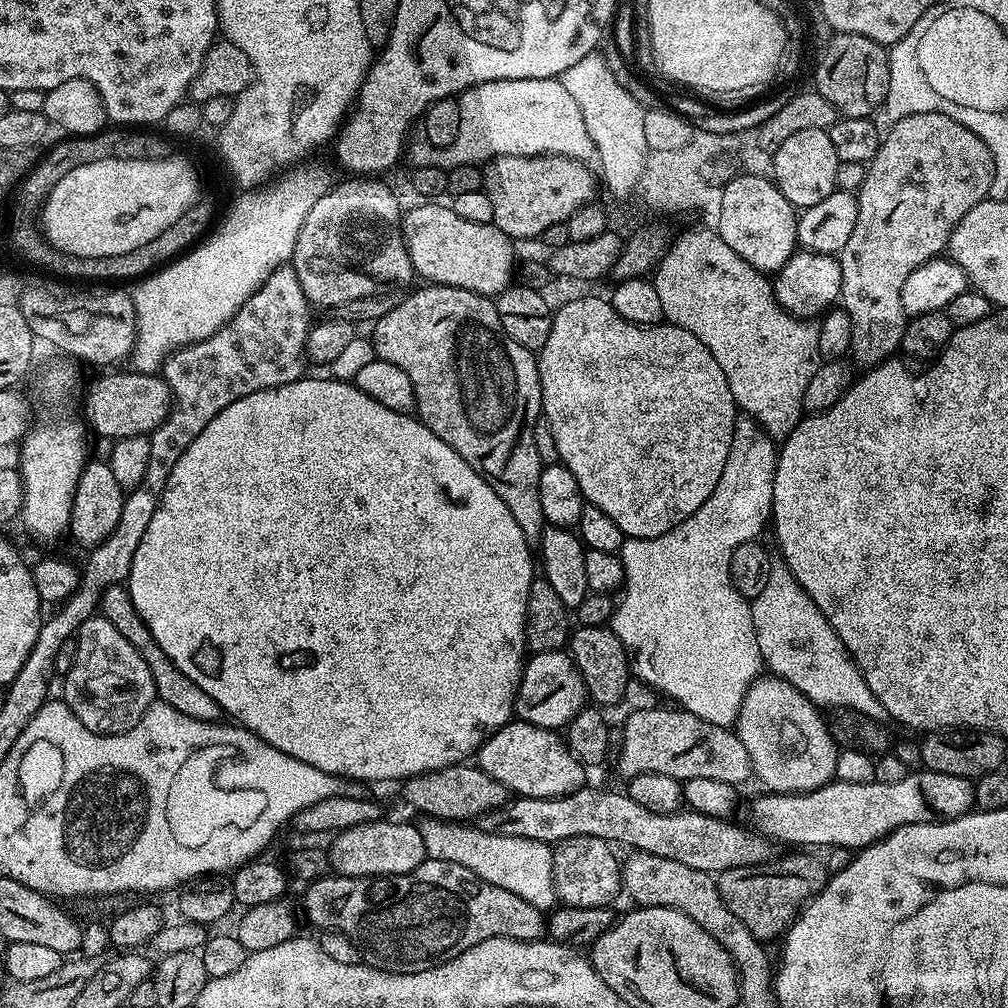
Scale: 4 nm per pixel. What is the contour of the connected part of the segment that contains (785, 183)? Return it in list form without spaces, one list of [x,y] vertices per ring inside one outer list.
[[[828,129],[798,130],[798,134],[790,134],[778,150],[771,153],[772,172],[771,179],[782,190],[782,194],[792,203],[792,207],[803,210],[822,202],[832,192],[837,191],[836,175],[840,159],[834,154],[834,146],[830,142]]]

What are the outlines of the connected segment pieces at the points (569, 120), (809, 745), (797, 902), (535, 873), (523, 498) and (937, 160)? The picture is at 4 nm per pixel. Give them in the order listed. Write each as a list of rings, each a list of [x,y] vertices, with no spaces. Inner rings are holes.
[[[559,79],[495,80],[477,84],[460,93],[458,138],[449,148],[435,148],[420,142],[417,165],[450,169],[463,164],[483,165],[497,156],[563,156],[588,162],[596,155],[594,138],[582,122],[582,110]]]
[[[764,674],[752,684],[744,696],[734,731],[746,746],[755,777],[760,778],[765,789],[812,792],[835,777],[838,745],[828,732],[821,709],[781,676]]]
[[[796,850],[793,856],[773,859],[758,866],[738,866],[738,870],[719,873],[716,885],[722,894],[722,902],[730,906],[734,918],[746,925],[746,930],[761,942],[783,937],[796,913],[817,896],[828,884],[829,871],[825,861],[816,856],[807,856],[807,851]]]
[[[425,819],[422,824],[424,845],[428,847],[427,859],[454,862],[466,866],[478,878],[490,882],[494,886],[502,886],[502,890],[510,890],[510,894],[518,894],[518,898],[530,902],[530,906],[548,910],[557,903],[555,882],[555,866],[553,849],[542,842],[534,842],[530,838],[502,838],[502,834],[486,834],[469,823],[447,822],[445,820]]]
[[[445,284],[420,287],[424,288],[405,295],[404,301],[394,306],[386,318],[375,321],[373,328],[376,329],[370,332],[370,339],[376,347],[377,357],[394,362],[394,366],[409,376],[414,386],[418,419],[434,430],[446,446],[462,454],[462,458],[466,458],[466,462],[470,462],[475,472],[491,486],[494,494],[506,502],[525,538],[530,542],[539,541],[546,521],[538,490],[542,465],[538,446],[534,446],[534,426],[542,416],[542,386],[537,357],[518,346],[518,342],[502,330],[495,299]]]
[[[910,114],[891,127],[883,133],[878,154],[867,165],[868,173],[858,193],[858,222],[846,246],[838,253],[842,270],[839,303],[853,324],[851,355],[857,365],[863,366],[882,364],[895,353],[892,351],[900,348],[906,323],[902,306],[902,286],[906,278],[910,278],[918,266],[937,259],[947,249],[958,222],[962,222],[978,202],[989,199],[994,174],[986,142],[946,114]]]

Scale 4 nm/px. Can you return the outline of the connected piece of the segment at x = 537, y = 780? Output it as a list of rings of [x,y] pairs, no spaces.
[[[519,718],[502,725],[484,741],[474,760],[483,772],[502,782],[502,786],[516,796],[554,798],[577,792],[586,784],[584,765],[574,758],[574,754],[570,754],[565,737],[559,731],[534,726]]]

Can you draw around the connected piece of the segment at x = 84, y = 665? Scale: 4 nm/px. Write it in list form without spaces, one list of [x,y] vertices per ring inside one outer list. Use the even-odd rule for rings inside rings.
[[[99,614],[92,616],[86,622],[82,622],[82,626],[76,632],[72,649],[72,665],[67,672],[63,673],[62,680],[64,680],[64,693],[62,693],[64,703],[78,718],[78,722],[82,722],[82,726],[86,726],[92,732],[97,732],[99,736],[116,736],[119,732],[129,732],[144,717],[146,710],[156,700],[154,678],[150,678],[150,670],[146,666],[146,662],[142,662],[142,654],[138,654],[138,650],[134,650],[134,646],[130,646],[130,642],[126,642],[126,638],[122,638],[121,632],[115,626],[110,626],[108,619]]]

